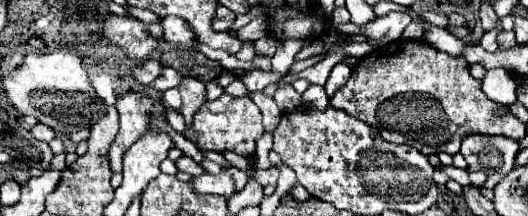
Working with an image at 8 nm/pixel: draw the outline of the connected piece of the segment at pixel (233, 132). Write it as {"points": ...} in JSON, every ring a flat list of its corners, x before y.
{"points":[[222,93,216,101,204,103,196,115,194,125,186,127,186,137,194,141,200,149,210,151,234,151,242,157,250,157,254,153,254,143,258,137,262,137,262,115,260,109,252,101,242,101,238,97,232,97,228,93]]}

